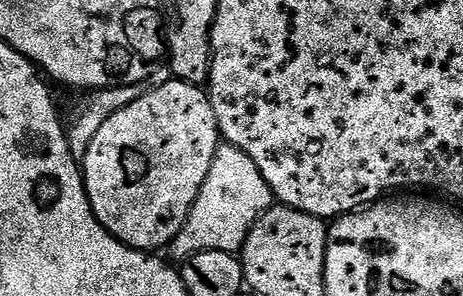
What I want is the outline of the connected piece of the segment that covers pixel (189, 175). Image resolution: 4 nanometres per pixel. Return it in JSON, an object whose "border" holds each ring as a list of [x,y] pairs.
{"border":[[[174,79],[169,83],[165,83],[163,87],[157,87],[156,90],[149,91],[148,94],[143,95],[135,102],[129,103],[127,107],[123,107],[115,114],[110,115],[109,119],[105,119],[105,123],[101,125],[101,129],[97,131],[97,135],[94,136],[92,143],[89,144],[88,153],[81,160],[83,182],[87,188],[87,198],[91,204],[92,211],[95,213],[95,217],[116,239],[134,249],[159,251],[162,245],[163,248],[170,246],[171,240],[179,234],[181,227],[187,222],[189,211],[205,183],[205,175],[209,175],[209,167],[213,163],[215,153],[218,151],[220,144],[221,134],[217,123],[217,115],[211,106],[210,96],[200,86]]]}

